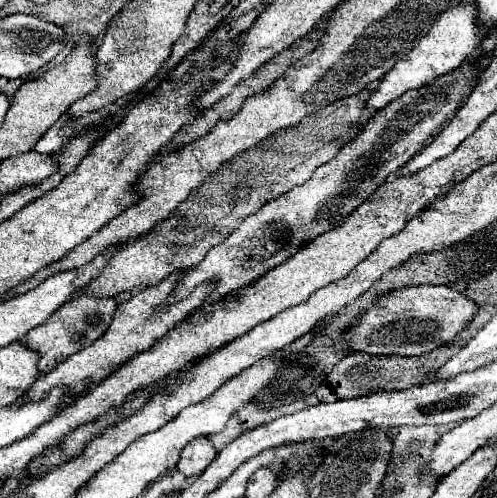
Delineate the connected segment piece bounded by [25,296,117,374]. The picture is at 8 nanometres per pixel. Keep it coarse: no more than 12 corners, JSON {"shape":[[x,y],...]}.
{"shape":[[77,296],[25,336],[47,374],[91,346],[113,298]]}

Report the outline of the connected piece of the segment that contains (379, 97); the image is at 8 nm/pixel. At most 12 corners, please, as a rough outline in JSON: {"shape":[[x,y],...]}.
{"shape":[[473,4],[445,12],[379,80],[357,126],[473,54]]}

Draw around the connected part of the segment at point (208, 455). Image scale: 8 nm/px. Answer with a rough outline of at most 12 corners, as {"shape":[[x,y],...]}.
{"shape":[[207,436],[191,440],[179,472],[199,476],[217,456]]}

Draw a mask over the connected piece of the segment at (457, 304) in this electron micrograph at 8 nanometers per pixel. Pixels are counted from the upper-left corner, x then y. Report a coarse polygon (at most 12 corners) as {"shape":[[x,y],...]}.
{"shape":[[449,286],[391,290],[341,338],[351,352],[421,356],[477,306]]}

